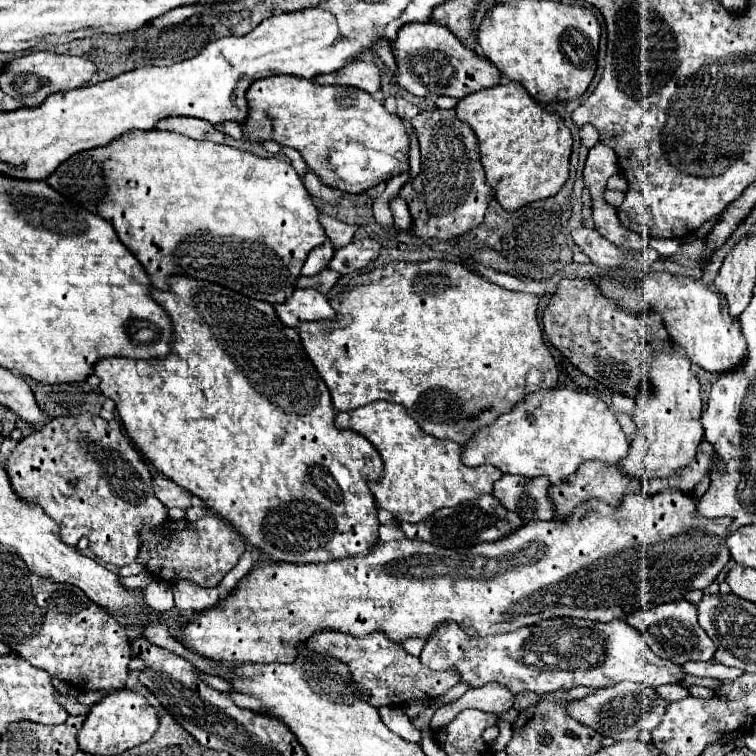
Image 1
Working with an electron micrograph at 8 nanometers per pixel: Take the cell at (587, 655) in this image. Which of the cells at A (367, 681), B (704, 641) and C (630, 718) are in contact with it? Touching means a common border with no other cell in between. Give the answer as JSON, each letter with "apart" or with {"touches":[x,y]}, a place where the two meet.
{"A":{"touches":[441,669]},"B":{"touches":[648,645]},"C":{"touches":[627,680]}}

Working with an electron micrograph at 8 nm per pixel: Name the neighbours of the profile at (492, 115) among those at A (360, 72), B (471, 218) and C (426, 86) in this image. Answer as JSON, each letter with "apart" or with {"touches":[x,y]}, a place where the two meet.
{"A":"apart","B":{"touches":[479,150]},"C":{"touches":[481,89]}}

